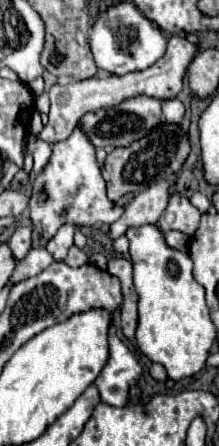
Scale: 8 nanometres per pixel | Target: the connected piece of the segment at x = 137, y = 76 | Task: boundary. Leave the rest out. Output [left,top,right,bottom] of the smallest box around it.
[41,36,199,144]

